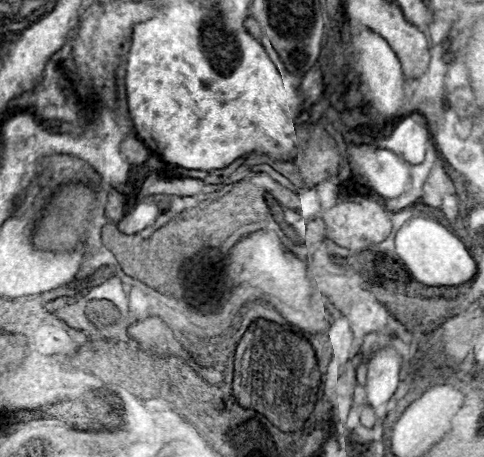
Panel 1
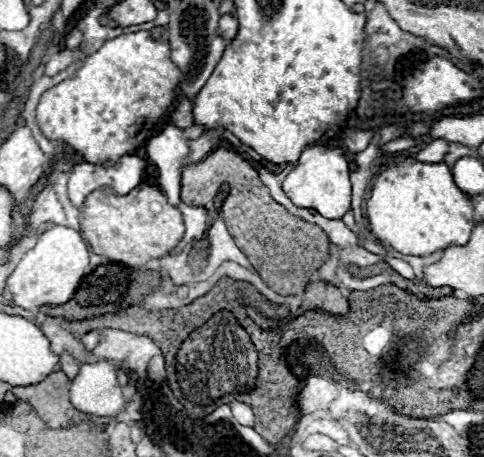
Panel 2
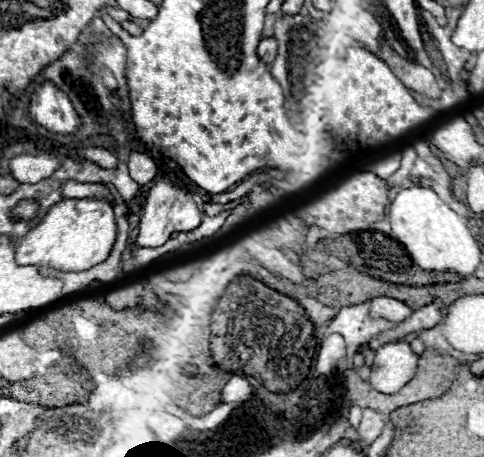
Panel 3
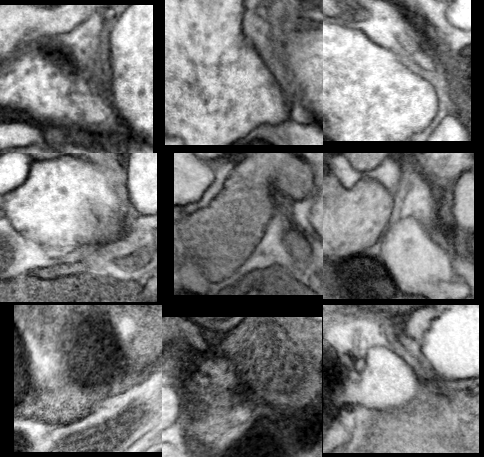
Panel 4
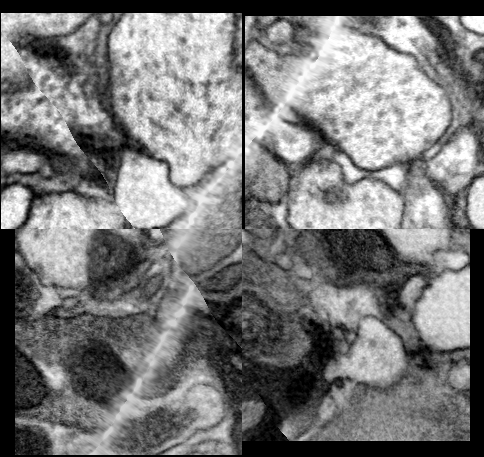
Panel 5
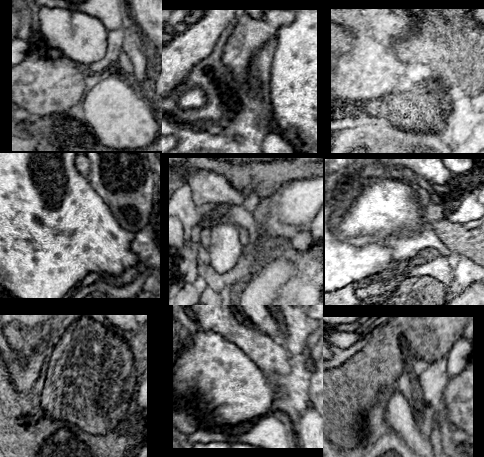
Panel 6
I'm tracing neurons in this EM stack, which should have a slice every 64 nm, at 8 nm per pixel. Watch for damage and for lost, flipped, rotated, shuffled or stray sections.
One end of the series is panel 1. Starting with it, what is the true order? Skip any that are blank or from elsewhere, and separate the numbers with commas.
1, 6, 3, 2, 4, 5

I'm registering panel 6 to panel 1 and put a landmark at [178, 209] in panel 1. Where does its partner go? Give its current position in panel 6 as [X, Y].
[328, 358]

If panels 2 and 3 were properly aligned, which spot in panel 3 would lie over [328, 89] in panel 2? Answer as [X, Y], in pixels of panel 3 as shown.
[164, 113]

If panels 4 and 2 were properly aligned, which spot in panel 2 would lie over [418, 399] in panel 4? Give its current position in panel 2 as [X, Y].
[67, 409]

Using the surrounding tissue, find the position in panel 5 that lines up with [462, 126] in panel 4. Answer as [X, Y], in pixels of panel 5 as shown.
[475, 136]

